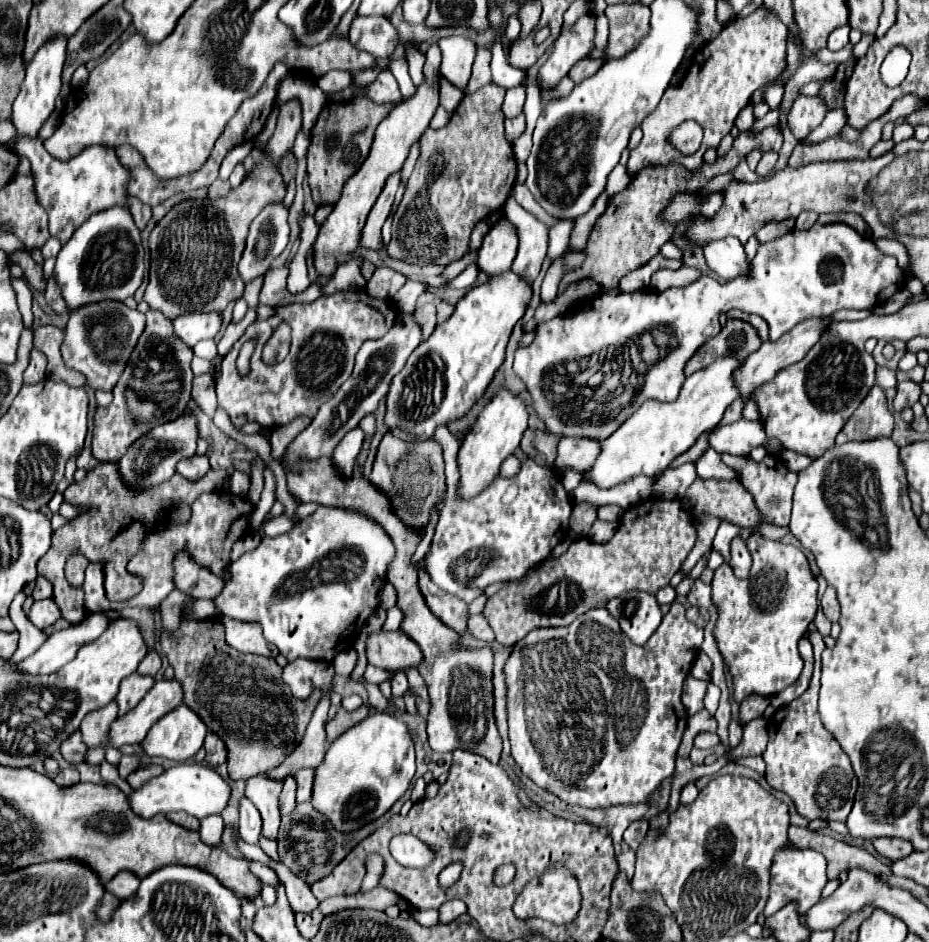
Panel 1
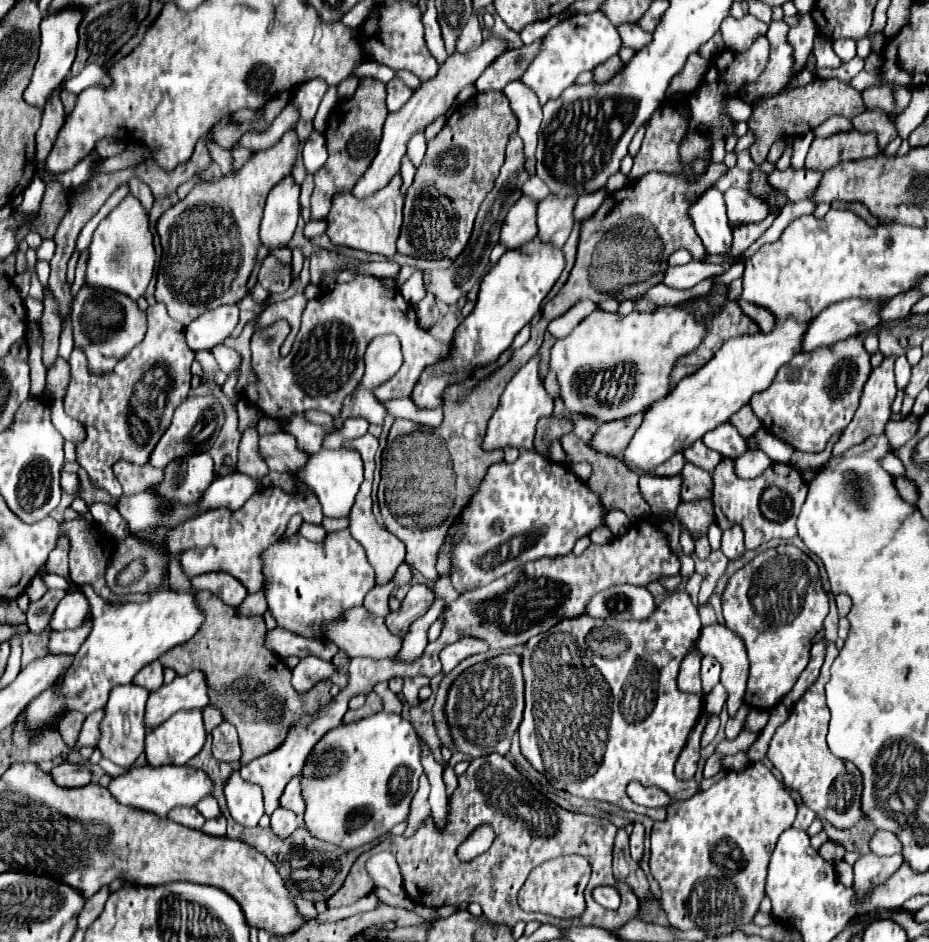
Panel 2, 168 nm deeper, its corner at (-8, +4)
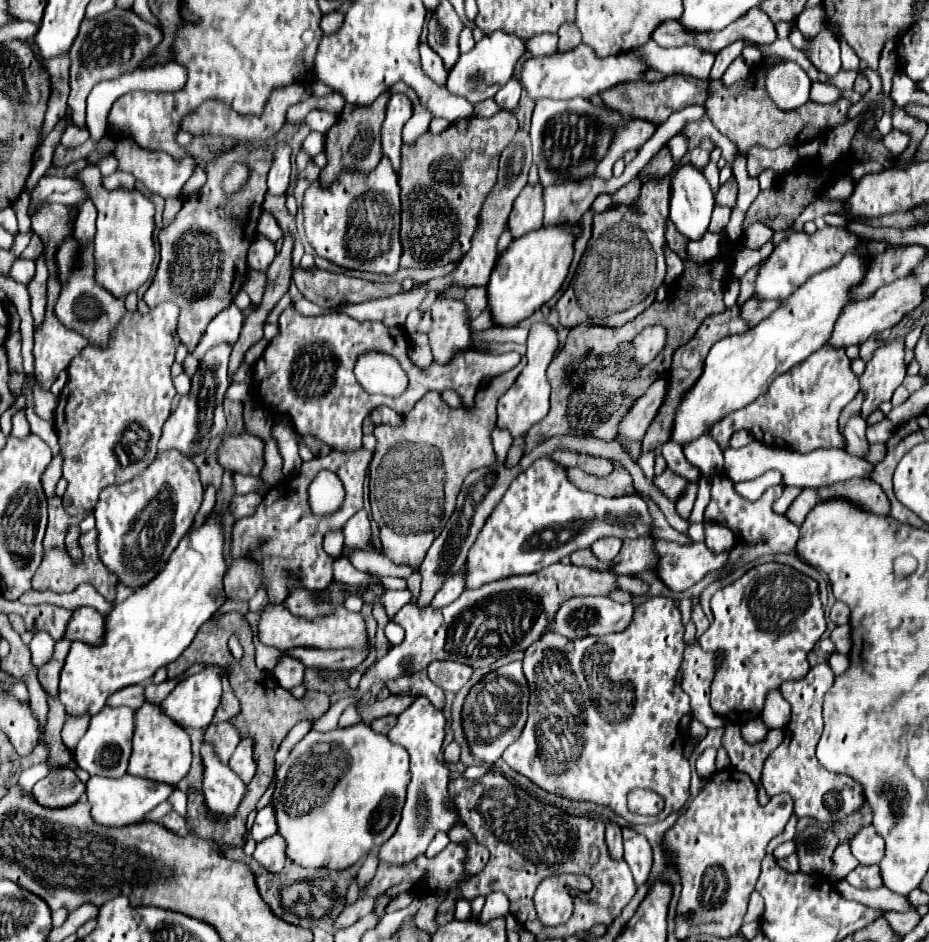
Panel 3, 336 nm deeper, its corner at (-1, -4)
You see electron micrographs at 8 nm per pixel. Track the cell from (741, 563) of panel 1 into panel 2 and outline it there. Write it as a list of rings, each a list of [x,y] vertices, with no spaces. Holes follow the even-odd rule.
[[[733,525],[731,529],[723,531],[721,537],[721,553],[727,559],[739,559],[745,553],[745,545],[743,545],[743,529],[739,525]]]

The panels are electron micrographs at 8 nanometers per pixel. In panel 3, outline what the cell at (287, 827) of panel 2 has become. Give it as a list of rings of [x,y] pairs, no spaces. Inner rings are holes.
[[[274,833],[256,845],[254,859],[258,859],[268,871],[280,873],[284,863],[286,863],[284,853],[286,853],[286,841],[284,841],[284,837]]]

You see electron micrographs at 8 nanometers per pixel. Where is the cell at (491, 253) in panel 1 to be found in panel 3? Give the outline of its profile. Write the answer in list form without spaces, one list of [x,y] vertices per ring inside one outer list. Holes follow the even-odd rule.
[[[524,187],[522,193],[516,197],[510,219],[508,219],[508,231],[514,239],[540,229],[542,227],[542,187]]]

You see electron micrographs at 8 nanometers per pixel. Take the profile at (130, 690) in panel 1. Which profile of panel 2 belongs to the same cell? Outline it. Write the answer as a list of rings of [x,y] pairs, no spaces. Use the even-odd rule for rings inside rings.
[[[117,685],[111,689],[109,701],[105,705],[105,717],[101,721],[101,737],[97,743],[97,749],[101,755],[109,761],[113,761],[119,767],[131,767],[135,759],[143,753],[143,739],[145,739],[145,703],[149,693],[143,687],[137,685]]]

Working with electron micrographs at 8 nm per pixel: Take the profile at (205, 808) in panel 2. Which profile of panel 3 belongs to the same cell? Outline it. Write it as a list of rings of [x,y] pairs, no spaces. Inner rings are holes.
[[[168,801],[162,802],[146,815],[144,821],[160,822],[160,820],[170,811],[172,811],[170,803]]]

